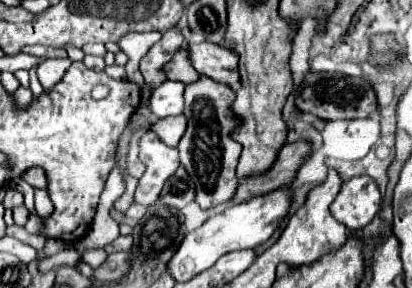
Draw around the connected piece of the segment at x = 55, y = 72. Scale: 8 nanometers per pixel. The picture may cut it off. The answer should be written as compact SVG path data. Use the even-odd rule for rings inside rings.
M64 58L64 60L44 60L44 62L38 66L38 70L36 70L42 88L44 88L44 90L50 90L56 82L60 82L70 64L72 64L70 58Z

